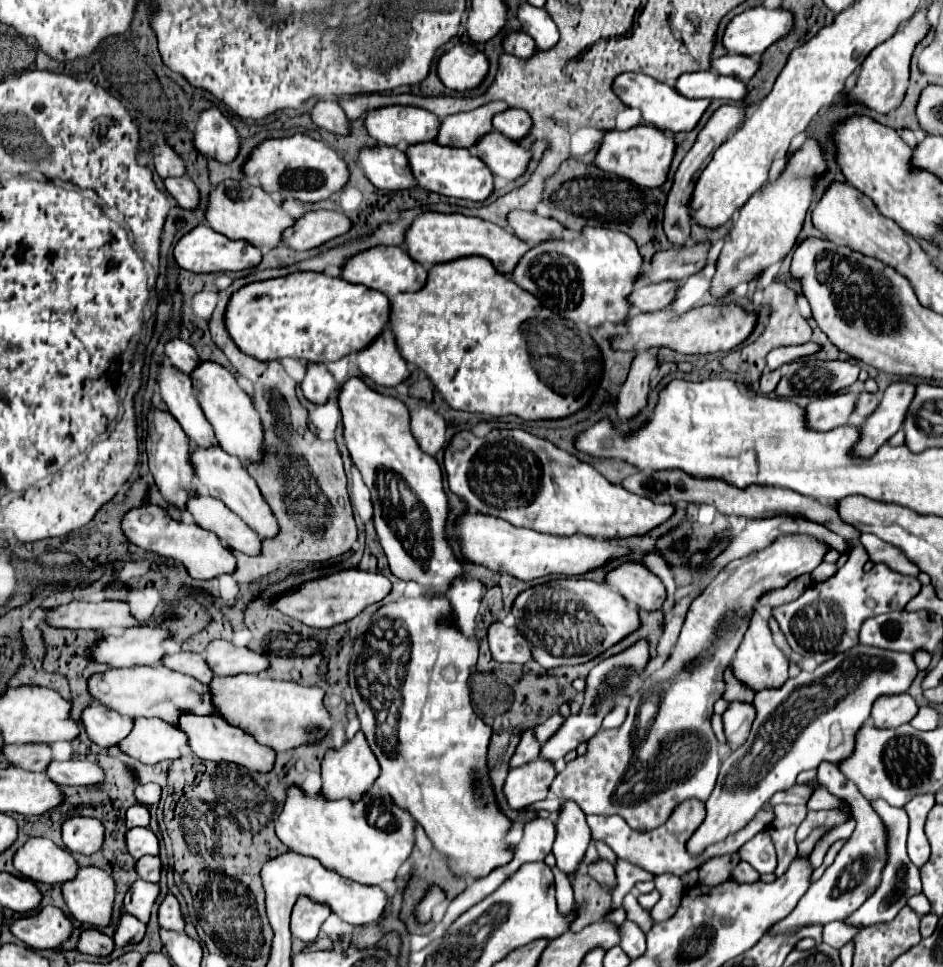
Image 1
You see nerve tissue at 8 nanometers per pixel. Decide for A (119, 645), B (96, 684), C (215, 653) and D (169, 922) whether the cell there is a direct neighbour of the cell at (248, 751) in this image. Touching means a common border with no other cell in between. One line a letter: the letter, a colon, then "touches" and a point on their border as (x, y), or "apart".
A: apart
B: touches (196, 714)
C: apart
D: apart

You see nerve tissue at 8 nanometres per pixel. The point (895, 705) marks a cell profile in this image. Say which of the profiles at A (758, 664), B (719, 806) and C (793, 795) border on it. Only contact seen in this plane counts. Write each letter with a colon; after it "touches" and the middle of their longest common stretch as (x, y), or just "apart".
A: apart
B: touches (882, 696)
C: apart

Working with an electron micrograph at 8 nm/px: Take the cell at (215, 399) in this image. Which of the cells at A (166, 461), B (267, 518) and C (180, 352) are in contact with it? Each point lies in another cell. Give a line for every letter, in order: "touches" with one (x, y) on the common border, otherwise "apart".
A: apart
B: touches (231, 455)
C: touches (194, 368)

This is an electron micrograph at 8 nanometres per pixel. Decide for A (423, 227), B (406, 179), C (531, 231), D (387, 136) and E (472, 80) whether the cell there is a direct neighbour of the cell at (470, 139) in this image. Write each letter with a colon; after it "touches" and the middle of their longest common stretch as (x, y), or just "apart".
A: apart
B: apart
C: apart
D: touches (438, 130)
E: apart

